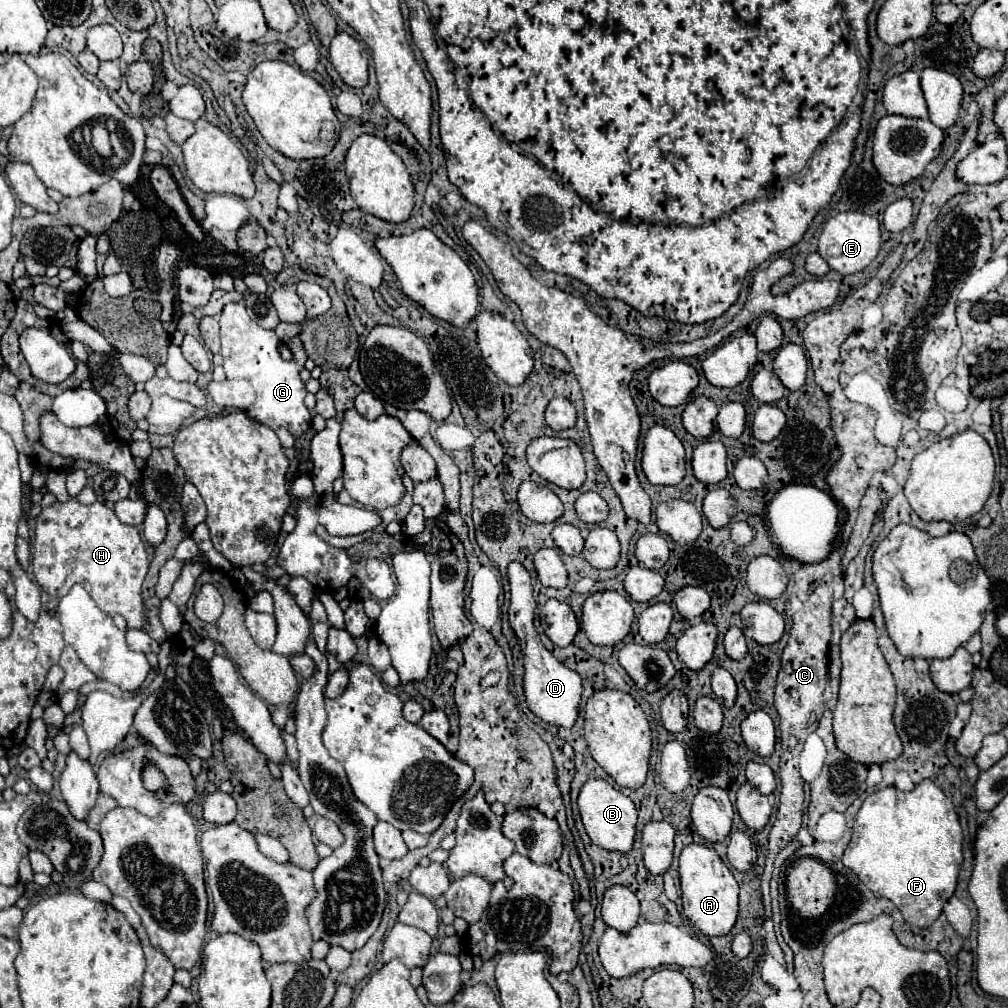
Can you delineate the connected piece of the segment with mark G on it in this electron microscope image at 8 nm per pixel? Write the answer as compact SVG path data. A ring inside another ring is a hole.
M226 304L220 314L220 338L222 338L222 356L224 356L224 370L228 378L244 378L256 390L256 404L246 410L250 418L260 424L270 426L272 430L286 428L294 438L304 434L312 420L310 412L304 406L304 398L308 394L304 382L300 380L300 370L306 362L304 346L298 338L304 324L280 324L274 330L258 328L252 318L248 318L244 304ZM278 340L286 340L292 346L294 360L284 362L276 350Z

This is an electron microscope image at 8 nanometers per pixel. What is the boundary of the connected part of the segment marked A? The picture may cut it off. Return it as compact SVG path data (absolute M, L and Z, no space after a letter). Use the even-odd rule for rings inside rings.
M688 844L680 854L682 906L688 920L706 936L728 934L738 916L738 882L730 868L720 860L718 852L704 844Z

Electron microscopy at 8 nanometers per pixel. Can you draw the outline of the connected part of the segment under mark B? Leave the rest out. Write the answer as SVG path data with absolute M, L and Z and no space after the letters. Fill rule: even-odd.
M606 780L584 782L578 794L578 810L582 816L582 824L586 828L586 834L596 846L606 850L618 850L618 852L632 850L634 834L636 834L636 806L628 796L624 796L612 784L608 784Z

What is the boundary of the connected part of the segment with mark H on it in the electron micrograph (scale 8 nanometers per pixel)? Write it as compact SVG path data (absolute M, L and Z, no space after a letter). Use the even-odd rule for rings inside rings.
M76 498L68 502L54 502L52 506L44 508L36 518L32 568L38 584L52 598L62 598L68 594L68 590L74 584L82 584L102 612L106 612L108 616L112 616L112 612L122 614L126 618L128 630L144 630L148 620L146 620L144 602L142 602L142 582L146 578L148 566L150 566L148 554L138 528L122 524L116 518L114 510L106 508L102 502L94 502L90 506L80 504Z

